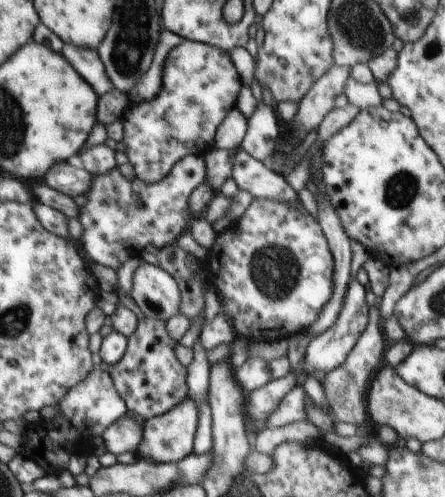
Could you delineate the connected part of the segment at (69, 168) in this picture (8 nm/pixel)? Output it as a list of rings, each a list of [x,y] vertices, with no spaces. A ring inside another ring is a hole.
[[[74,161],[60,162],[47,171],[43,182],[70,197],[78,197],[91,190],[93,175]]]

